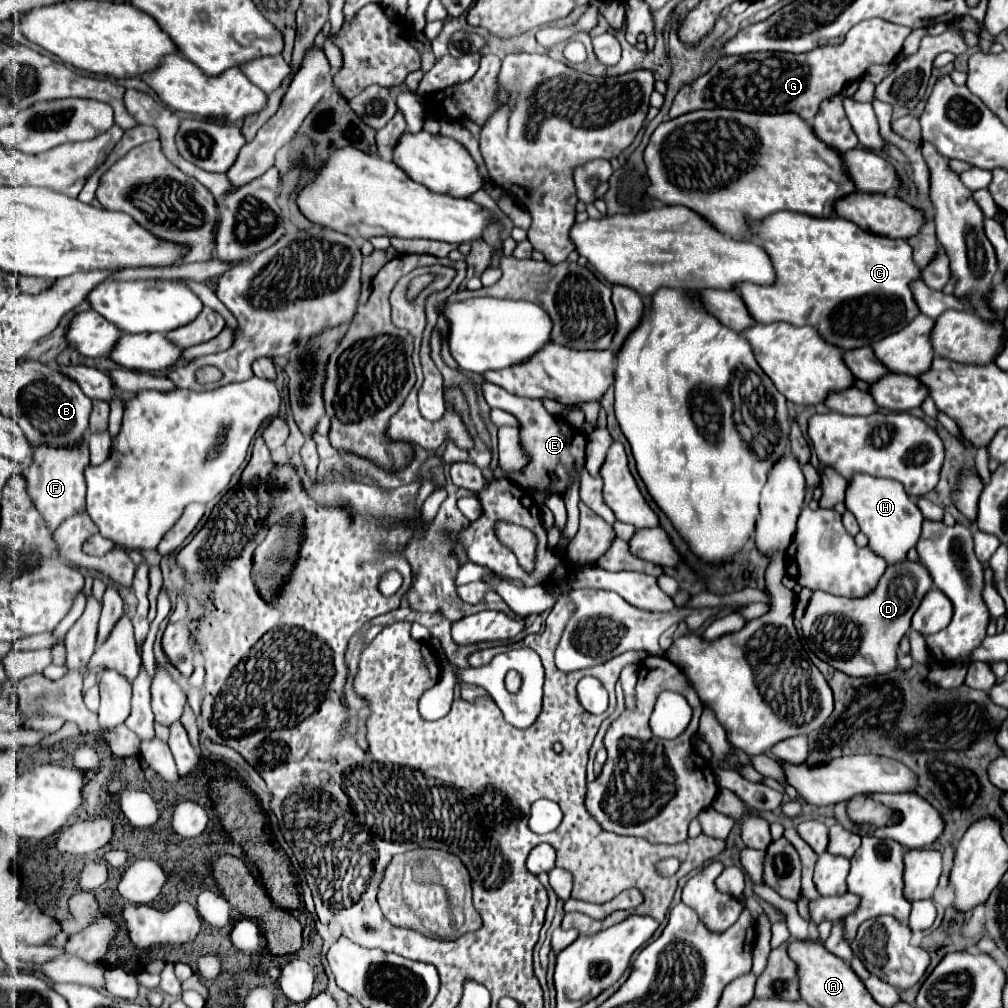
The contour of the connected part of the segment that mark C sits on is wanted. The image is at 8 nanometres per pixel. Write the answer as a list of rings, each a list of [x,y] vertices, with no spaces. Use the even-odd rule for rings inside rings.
[[[779,211],[763,219],[763,223],[755,223],[755,239],[751,239],[751,235],[745,235],[741,237],[741,241],[753,241],[759,247],[763,247],[775,269],[773,285],[755,285],[755,283],[735,285],[755,323],[787,321],[797,327],[809,323],[819,331],[819,335],[827,343],[847,351],[859,345],[871,345],[873,341],[879,341],[885,335],[903,329],[905,325],[911,323],[915,315],[919,315],[919,309],[913,301],[913,293],[909,289],[909,283],[913,279],[919,279],[919,267],[915,267],[913,251],[905,239],[887,239],[883,235],[863,231],[855,223],[839,217],[815,219],[809,215]]]

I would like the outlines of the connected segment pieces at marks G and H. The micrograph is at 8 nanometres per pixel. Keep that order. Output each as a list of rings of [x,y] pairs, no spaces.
[[[865,19],[849,29],[845,39],[837,45],[823,45],[809,53],[751,53],[751,55],[725,55],[695,81],[683,85],[673,99],[669,117],[679,117],[697,109],[741,109],[755,113],[795,111],[807,123],[819,111],[821,101],[839,95],[851,79],[861,79],[875,63],[891,63],[907,35],[909,27],[895,25],[883,19]]]
[[[853,475],[847,483],[845,491],[845,505],[855,515],[861,531],[869,537],[869,547],[881,555],[889,565],[899,563],[905,559],[907,551],[915,547],[921,535],[923,515],[913,497],[909,497],[897,481],[879,479],[871,475]]]

